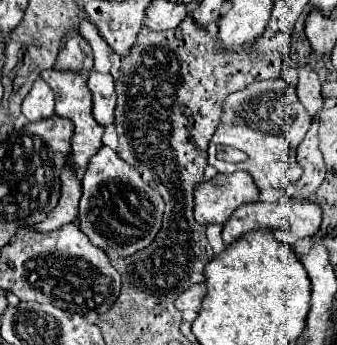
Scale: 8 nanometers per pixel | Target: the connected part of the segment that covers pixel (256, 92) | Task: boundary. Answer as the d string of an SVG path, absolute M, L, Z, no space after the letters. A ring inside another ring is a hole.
M284 79L258 81L238 93L232 93L226 99L222 111L222 123L218 125L210 141L208 163L214 165L220 173L234 173L234 171L250 173L264 199L268 197L268 189L290 187L302 175L302 169L296 163L296 149L302 137L306 135L308 127L310 127L310 115L306 113L306 109L302 109L302 103L298 101L296 95L296 87L288 85ZM218 143L242 149L248 155L248 159L244 163L220 165L220 161L216 159Z

